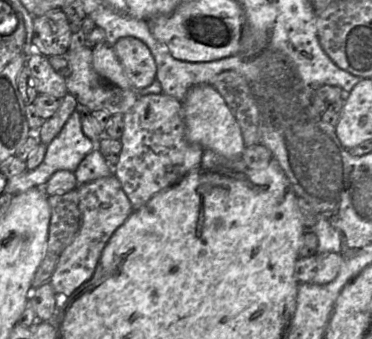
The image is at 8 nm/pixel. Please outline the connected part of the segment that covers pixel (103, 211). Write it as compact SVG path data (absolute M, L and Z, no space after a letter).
M114 174L78 184L81 226L73 241L62 251L49 280L55 294L70 297L93 275L101 253L113 233L127 220L133 209Z

